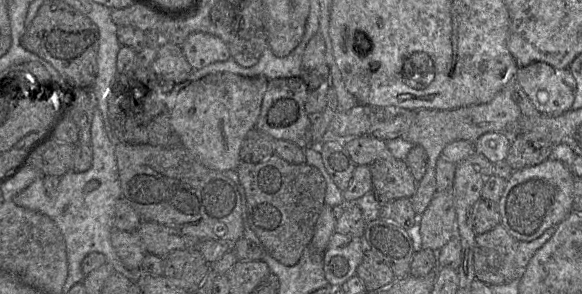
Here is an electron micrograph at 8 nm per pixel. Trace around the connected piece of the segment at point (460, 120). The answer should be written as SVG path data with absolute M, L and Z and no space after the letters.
M506 87L497 93L490 102L485 104L460 107L454 110L420 109L415 111L410 128L401 137L413 145L423 147L427 155L426 172L417 183L416 191L411 197L412 207L417 217L424 213L437 192L436 164L448 144L458 140L465 140L474 144L482 135L490 132L515 135L521 118L521 110Z

